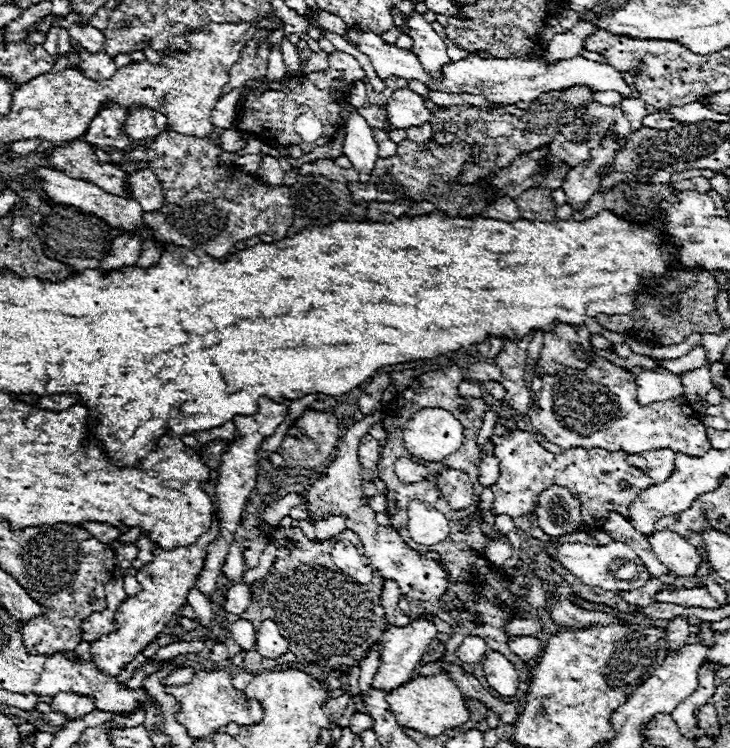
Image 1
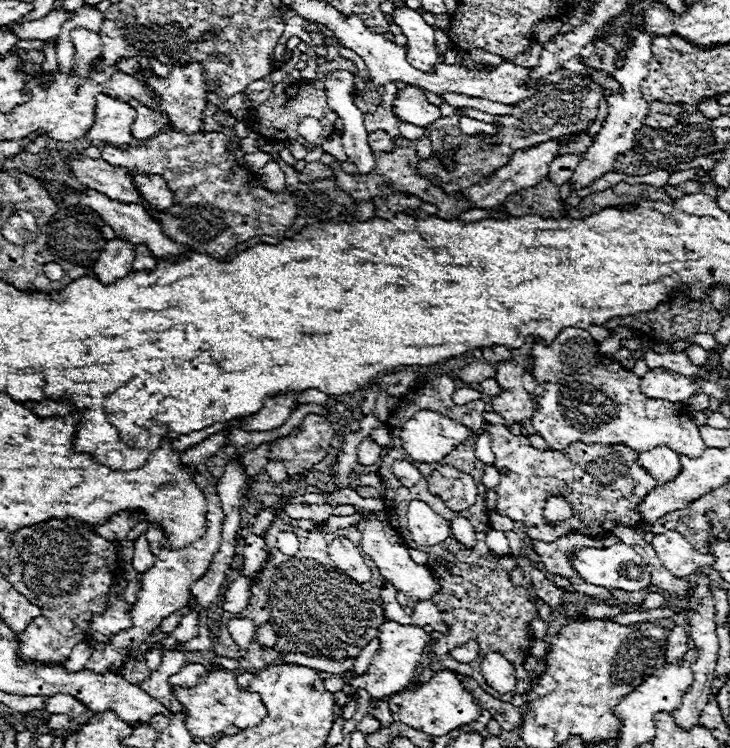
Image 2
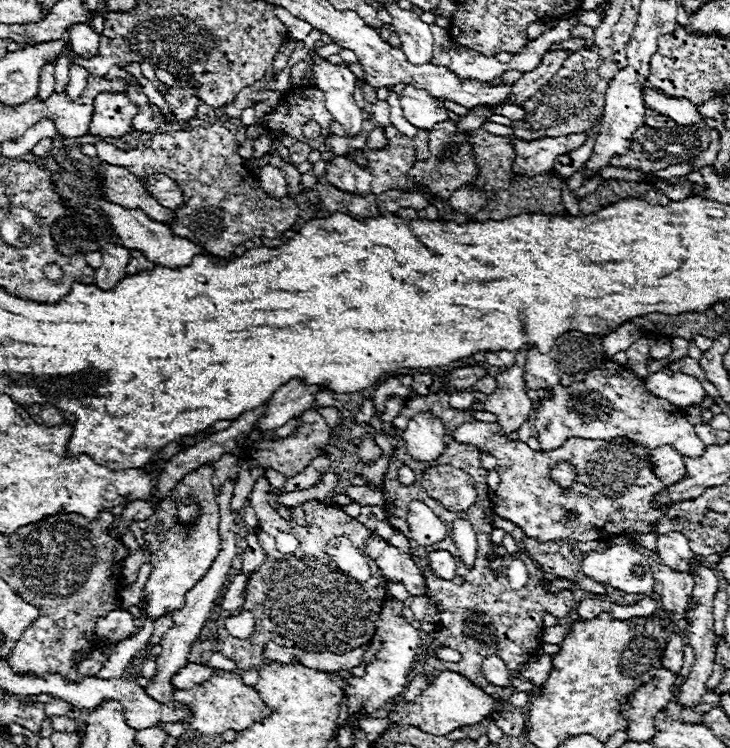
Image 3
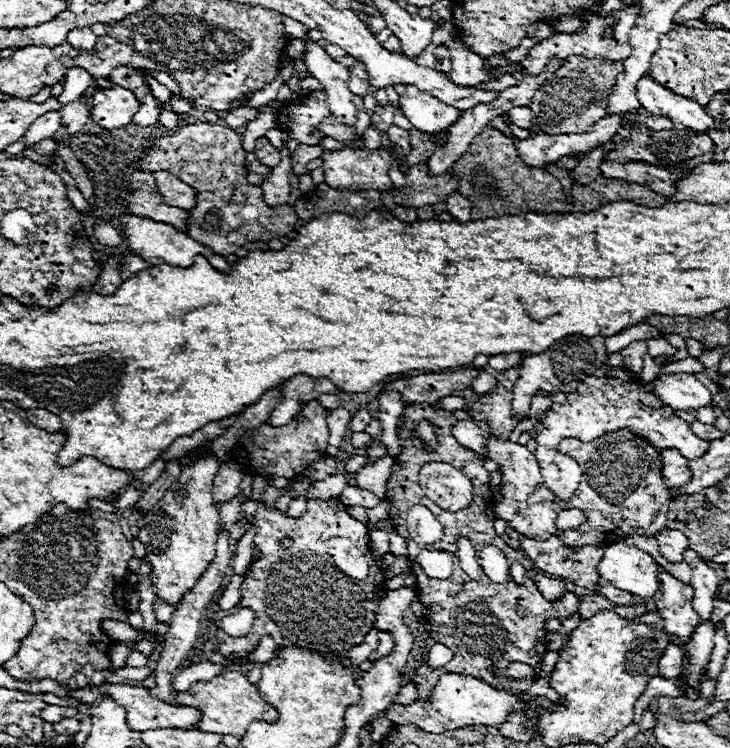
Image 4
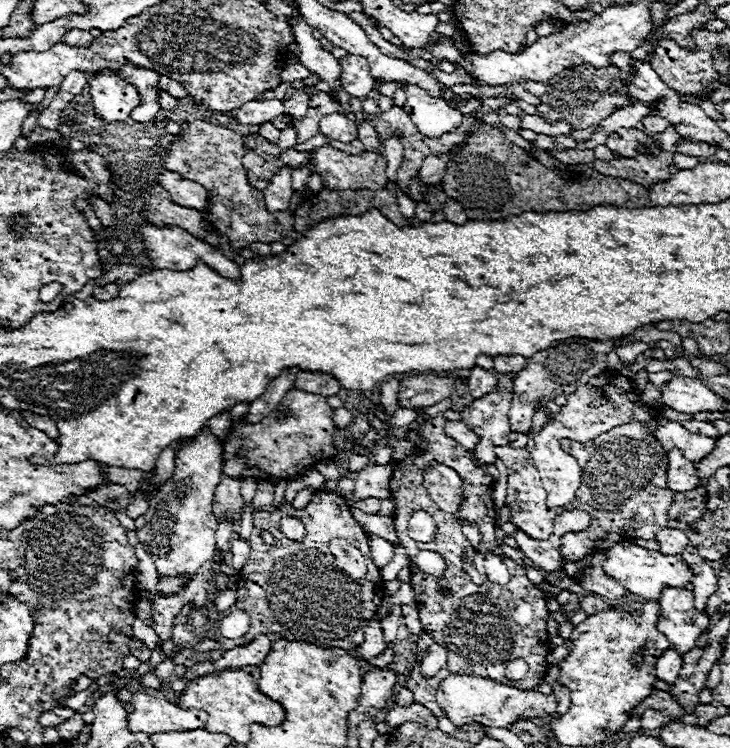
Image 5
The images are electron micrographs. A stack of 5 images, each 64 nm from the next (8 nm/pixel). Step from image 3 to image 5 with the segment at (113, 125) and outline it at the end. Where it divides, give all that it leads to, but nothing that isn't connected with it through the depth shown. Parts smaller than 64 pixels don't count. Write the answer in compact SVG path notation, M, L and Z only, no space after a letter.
M100 70L90 78L88 86L94 110L106 122L126 120L130 112L140 104L136 88L116 70Z

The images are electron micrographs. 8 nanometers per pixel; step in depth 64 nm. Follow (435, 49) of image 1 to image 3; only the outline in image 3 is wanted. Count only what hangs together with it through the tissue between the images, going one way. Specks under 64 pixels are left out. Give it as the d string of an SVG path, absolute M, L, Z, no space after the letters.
M386 2L384 10L392 16L392 30L402 40L402 50L412 64L426 64L432 60L432 32L430 24L422 22L410 10L400 8L396 2Z

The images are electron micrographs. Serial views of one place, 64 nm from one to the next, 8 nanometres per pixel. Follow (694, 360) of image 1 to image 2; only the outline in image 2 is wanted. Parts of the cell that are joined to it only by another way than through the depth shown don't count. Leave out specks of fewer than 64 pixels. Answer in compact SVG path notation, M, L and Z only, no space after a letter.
M691 345L690 348L686 350L686 354L688 354L688 358L690 358L696 366L702 366L707 360L707 351L699 345Z

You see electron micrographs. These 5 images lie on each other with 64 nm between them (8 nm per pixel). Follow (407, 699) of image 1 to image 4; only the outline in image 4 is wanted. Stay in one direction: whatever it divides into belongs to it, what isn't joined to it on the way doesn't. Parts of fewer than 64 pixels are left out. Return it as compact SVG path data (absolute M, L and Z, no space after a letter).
M442 674L440 682L436 684L436 690L430 698L430 702L416 700L408 706L402 704L392 704L386 710L386 718L392 724L416 724L428 732L444 732L444 730L454 730L462 726L474 726L474 724L484 724L484 726L498 726L508 720L512 712L526 712L528 702L520 698L520 694L512 694L508 690L498 690L484 680L478 680L474 676L464 676L464 674Z

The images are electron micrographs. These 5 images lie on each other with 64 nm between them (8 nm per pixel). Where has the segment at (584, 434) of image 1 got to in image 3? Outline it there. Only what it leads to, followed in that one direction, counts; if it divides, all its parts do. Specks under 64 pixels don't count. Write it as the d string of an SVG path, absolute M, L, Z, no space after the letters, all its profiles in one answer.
M606 360L602 370L596 368L570 388L558 386L550 392L554 398L542 398L534 414L534 432L538 434L540 452L558 448L566 438L608 440L618 436L626 436L646 448L668 444L688 458L698 458L706 450L704 442L696 436L694 426L684 418L678 406L648 392L640 378L616 362Z

